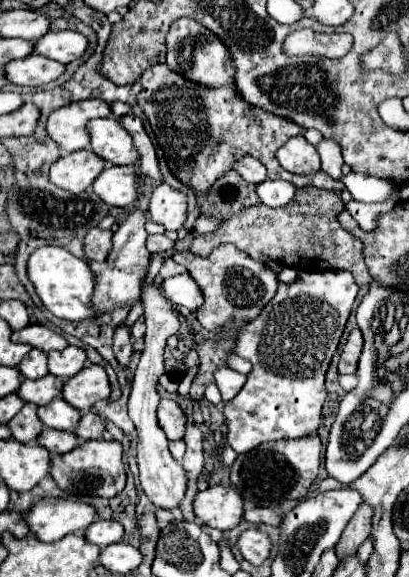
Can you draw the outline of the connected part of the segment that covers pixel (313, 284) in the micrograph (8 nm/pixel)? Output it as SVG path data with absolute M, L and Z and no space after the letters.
M344 270L298 272L298 278L300 280L290 286L278 284L276 296L262 308L260 316L238 328L238 338L234 338L234 352L250 360L252 364L252 370L242 390L230 402L224 404L226 440L236 454L244 454L256 448L260 442L284 440L284 438L296 440L296 438L312 436L320 428L322 406L328 396L324 388L324 376L338 348L340 336L344 332L344 324L350 316L354 298L358 294L358 286L352 274Z

